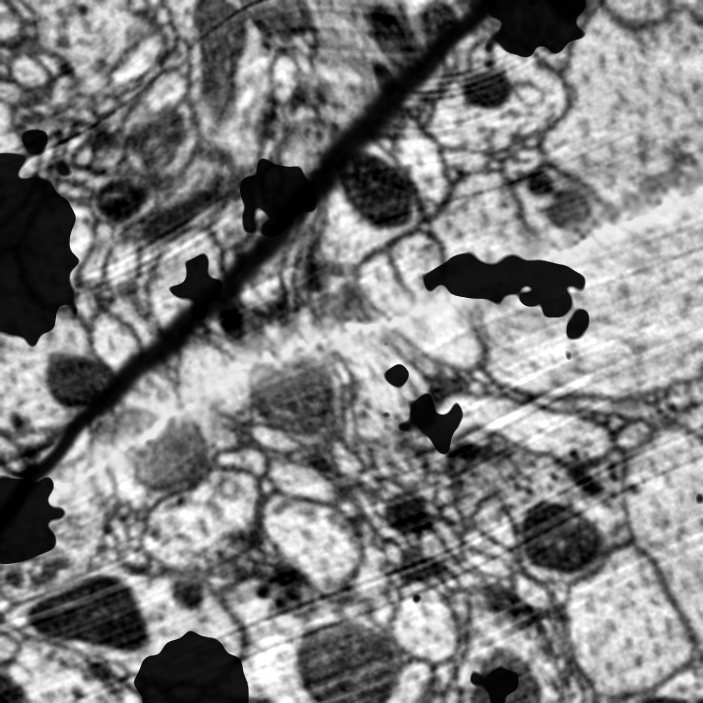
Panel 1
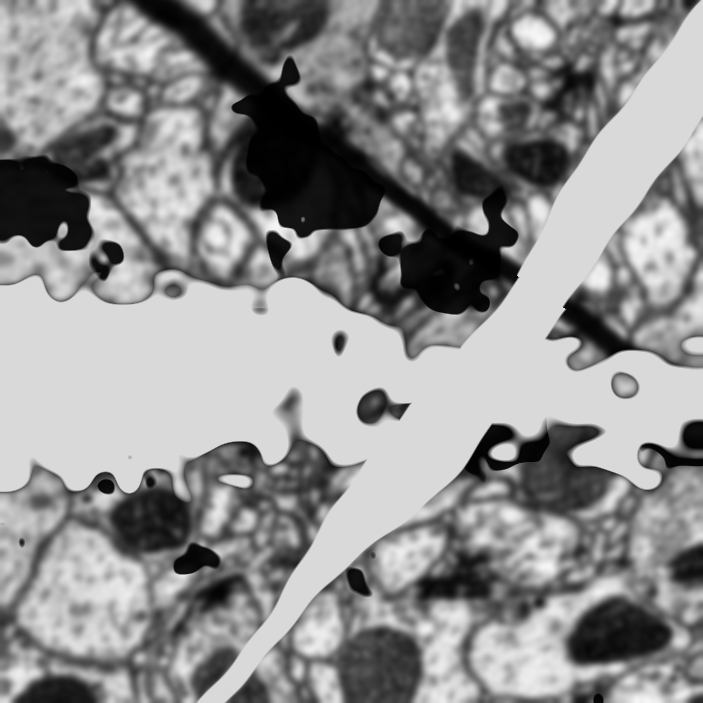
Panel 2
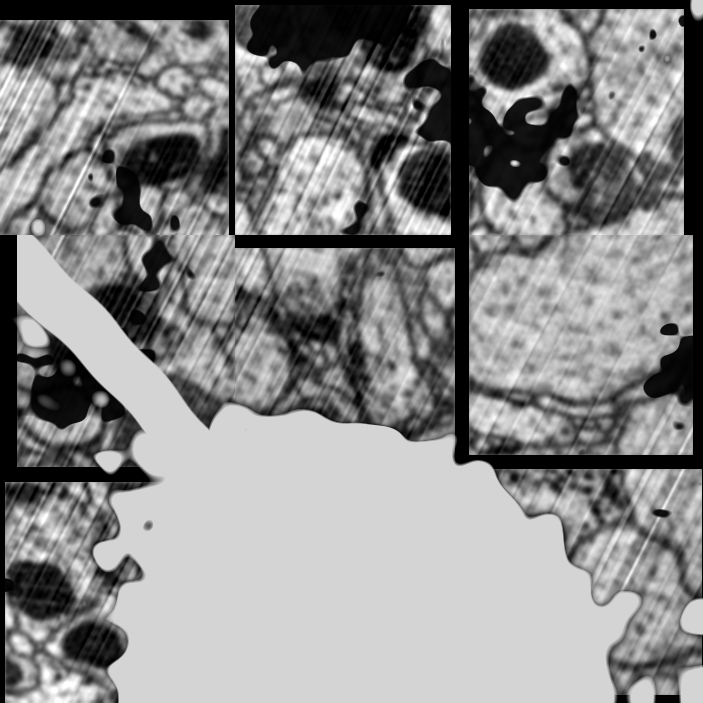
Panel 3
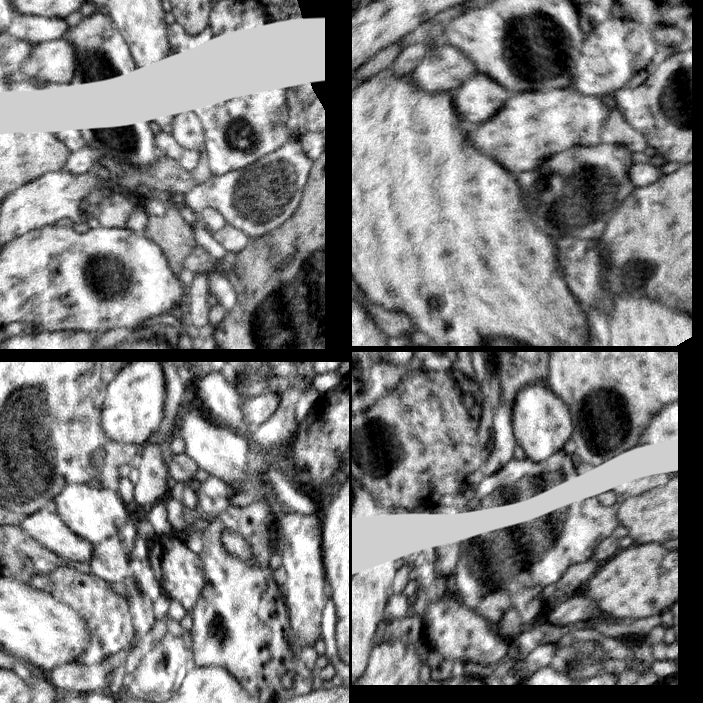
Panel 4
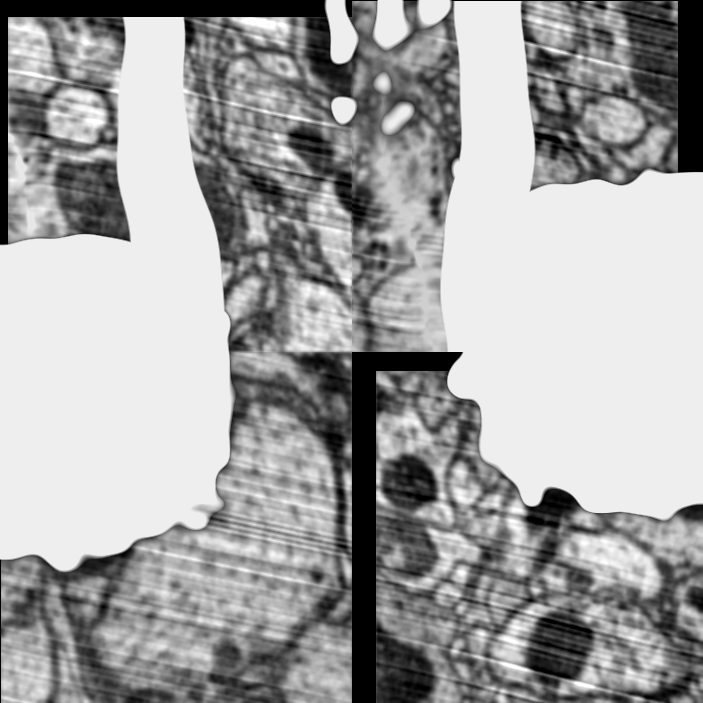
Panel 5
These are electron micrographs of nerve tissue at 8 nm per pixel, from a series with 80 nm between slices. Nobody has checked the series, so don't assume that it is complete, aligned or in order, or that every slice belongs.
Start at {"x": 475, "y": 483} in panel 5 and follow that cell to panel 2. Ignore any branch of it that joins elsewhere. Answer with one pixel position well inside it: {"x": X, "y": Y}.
{"x": 504, "y": 79}

